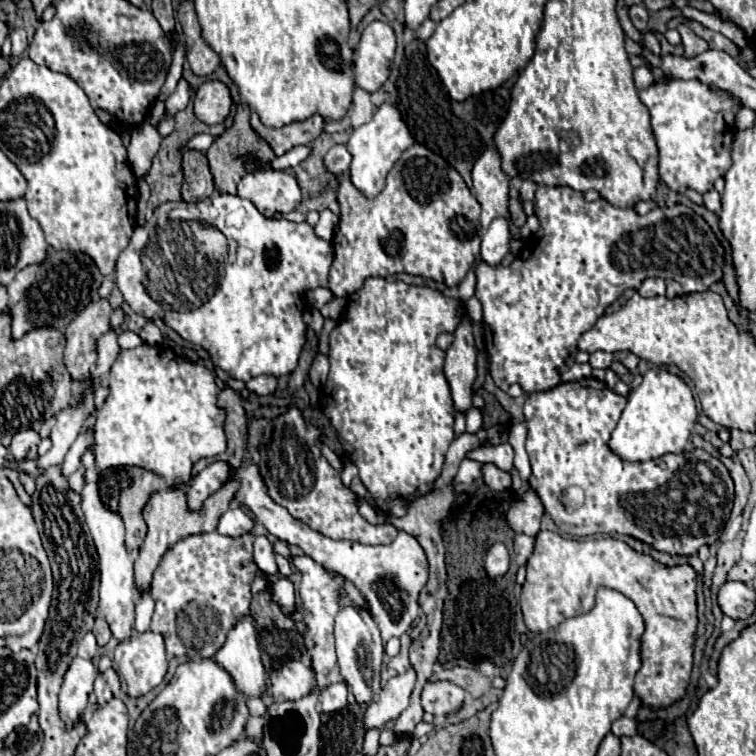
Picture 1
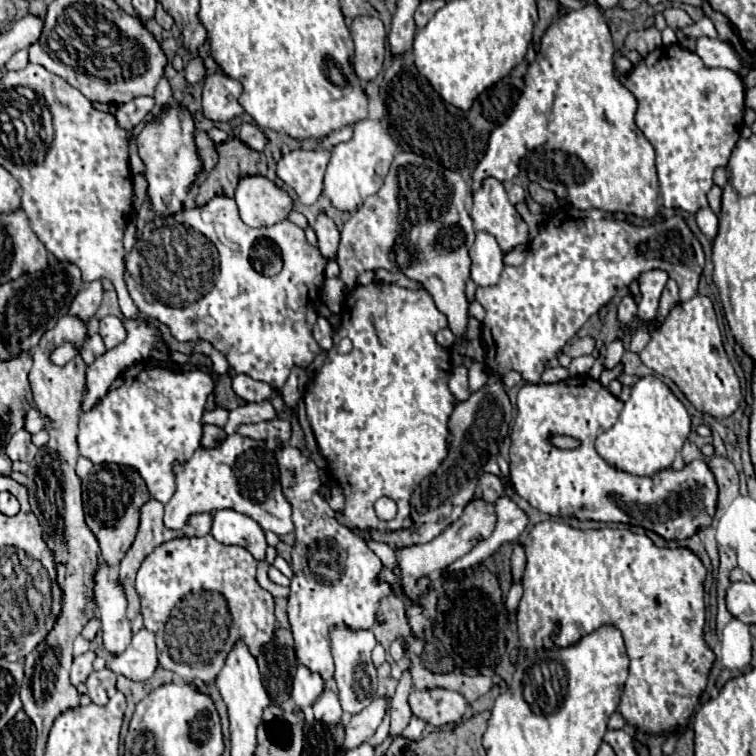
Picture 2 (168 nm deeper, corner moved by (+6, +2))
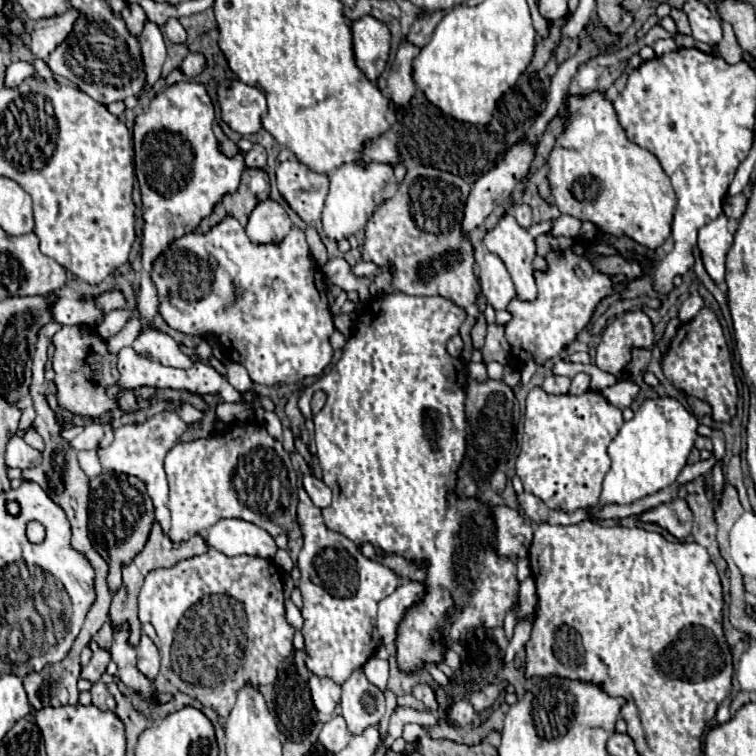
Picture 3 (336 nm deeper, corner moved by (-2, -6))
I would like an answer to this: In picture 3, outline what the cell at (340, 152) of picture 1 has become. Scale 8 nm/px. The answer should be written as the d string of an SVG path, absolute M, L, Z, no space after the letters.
M283 161L277 169L279 191L295 213L305 221L321 219L323 201L329 189L329 175L311 171L301 161Z

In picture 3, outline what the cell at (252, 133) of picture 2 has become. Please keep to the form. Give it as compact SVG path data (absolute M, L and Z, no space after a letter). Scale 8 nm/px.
M253 143L253 149L245 153L245 165L247 167L259 167L265 169L265 147L261 143Z

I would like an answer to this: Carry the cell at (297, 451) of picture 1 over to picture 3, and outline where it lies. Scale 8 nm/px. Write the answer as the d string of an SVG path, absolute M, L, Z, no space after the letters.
M299 489L297 521L303 531L303 549L297 563L301 581L297 587L303 595L301 615L305 625L301 631L305 637L307 669L343 685L353 669L371 659L379 647L381 641L375 629L377 605L399 587L401 577L389 567L367 559L345 535L329 531L323 523L321 509L313 505L305 489Z

